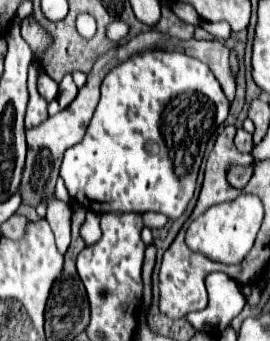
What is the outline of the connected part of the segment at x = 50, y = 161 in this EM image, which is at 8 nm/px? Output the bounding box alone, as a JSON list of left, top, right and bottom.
[19,48,119,206]

